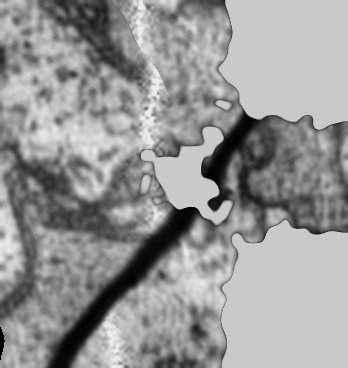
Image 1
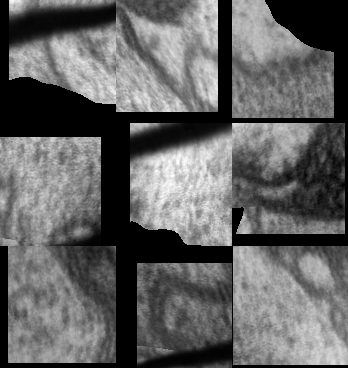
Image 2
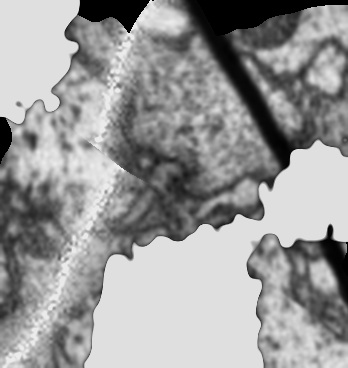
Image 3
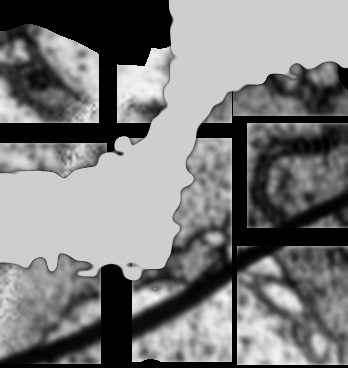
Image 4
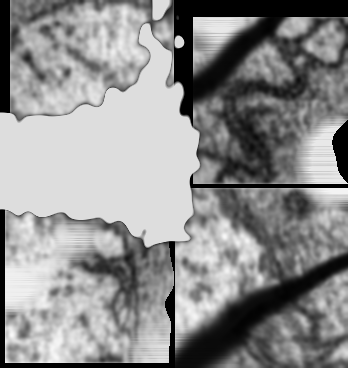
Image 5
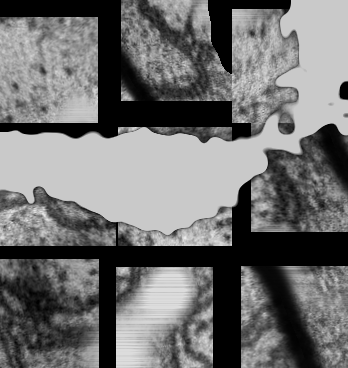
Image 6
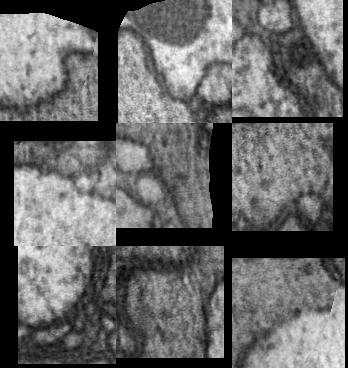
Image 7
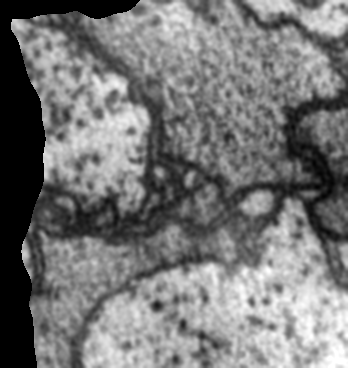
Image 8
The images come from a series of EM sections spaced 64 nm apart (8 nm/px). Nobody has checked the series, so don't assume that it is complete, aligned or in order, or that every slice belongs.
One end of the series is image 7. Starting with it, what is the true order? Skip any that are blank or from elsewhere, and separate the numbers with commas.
7, 4, 2, 6, 1, 3, 5, 8

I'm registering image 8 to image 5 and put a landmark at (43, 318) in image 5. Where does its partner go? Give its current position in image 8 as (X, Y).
(312, 350)

